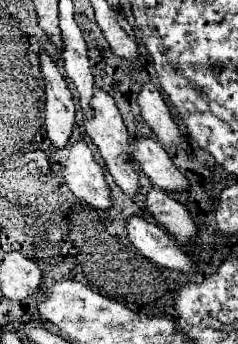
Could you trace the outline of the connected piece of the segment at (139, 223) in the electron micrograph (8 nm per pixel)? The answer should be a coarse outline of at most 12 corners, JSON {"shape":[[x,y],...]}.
{"shape":[[131,215],[129,241],[153,263],[193,271],[163,227]]}

